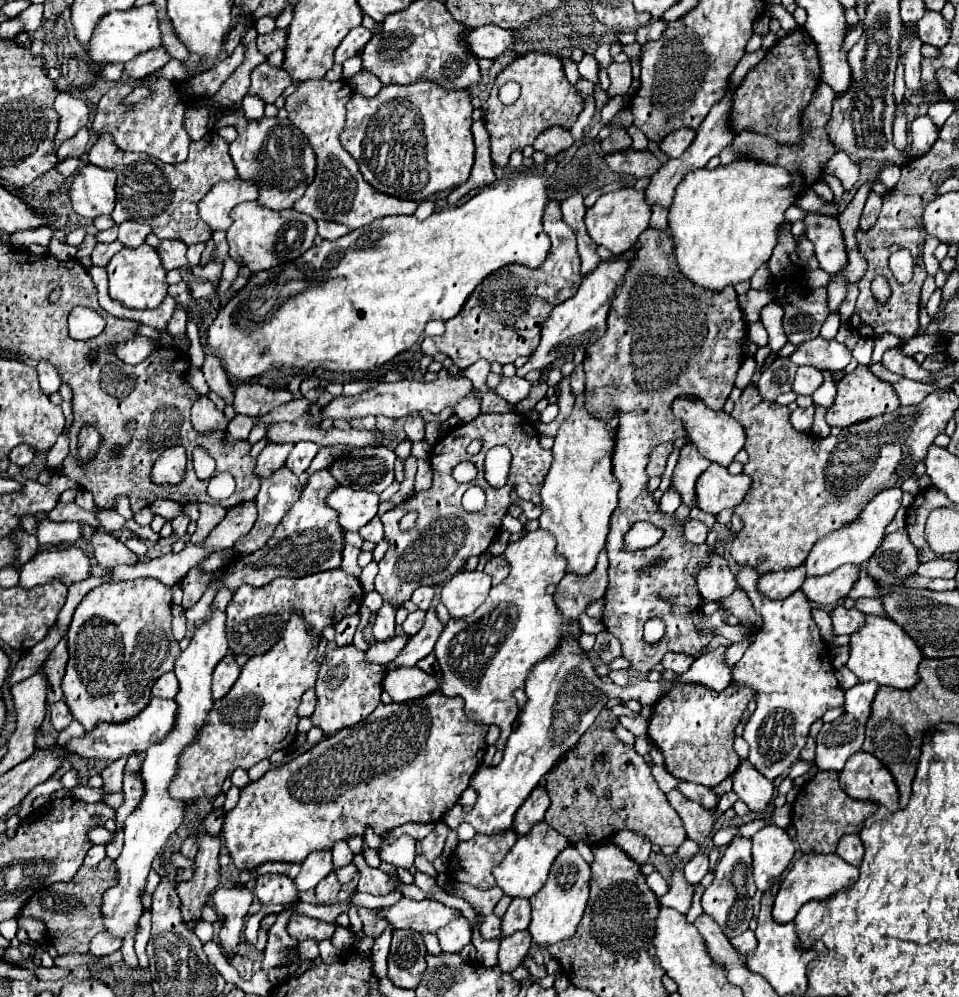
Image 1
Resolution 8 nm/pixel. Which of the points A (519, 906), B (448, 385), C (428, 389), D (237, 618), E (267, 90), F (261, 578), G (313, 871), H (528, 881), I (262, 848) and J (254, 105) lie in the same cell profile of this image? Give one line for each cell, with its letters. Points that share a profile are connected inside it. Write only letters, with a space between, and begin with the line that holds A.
A
B C
D
E
F
G
H
I
J

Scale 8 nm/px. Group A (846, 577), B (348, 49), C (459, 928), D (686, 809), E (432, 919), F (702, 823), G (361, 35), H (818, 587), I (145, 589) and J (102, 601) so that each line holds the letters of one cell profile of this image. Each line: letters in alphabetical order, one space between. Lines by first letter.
A H
B G
C
D F
E
I J

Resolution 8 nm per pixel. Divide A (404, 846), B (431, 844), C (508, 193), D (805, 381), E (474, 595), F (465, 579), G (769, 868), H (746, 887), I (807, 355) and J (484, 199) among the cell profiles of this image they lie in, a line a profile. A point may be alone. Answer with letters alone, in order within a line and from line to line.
A
B
C J
D
E F
G
H
I

